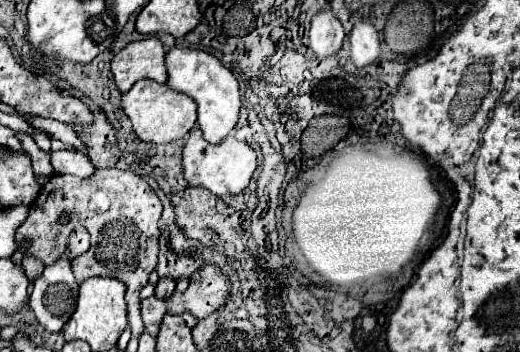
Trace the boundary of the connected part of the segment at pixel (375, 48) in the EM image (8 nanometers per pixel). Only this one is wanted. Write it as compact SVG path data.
M357 22L351 30L351 60L357 68L373 64L381 54L381 40L371 22Z

